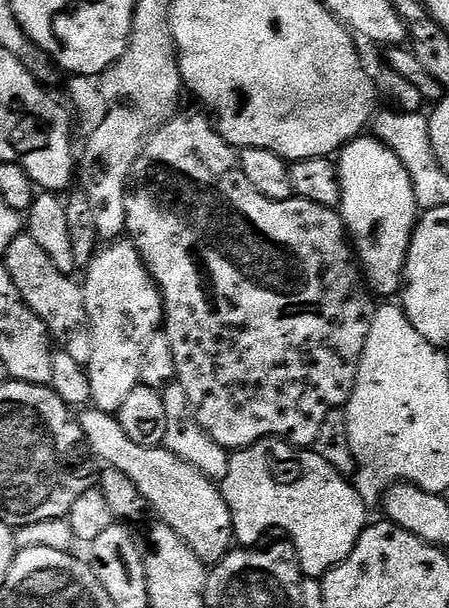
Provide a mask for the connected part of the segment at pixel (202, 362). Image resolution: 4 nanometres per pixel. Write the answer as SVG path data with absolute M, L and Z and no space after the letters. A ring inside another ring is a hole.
M175 113L169 122L164 123L146 141L146 146L136 156L136 164L132 164L124 200L128 240L136 248L147 272L162 293L164 333L168 336L168 344L172 344L176 384L184 388L194 423L228 452L254 446L265 438L280 438L299 448L313 447L313 442L322 434L326 417L333 410L341 411L352 396L360 368L360 356L368 340L368 328L372 328L375 299L356 261L351 239L342 223L342 215L335 207L312 204L312 200L303 198L292 197L277 202L268 200L268 196L260 196L260 192L252 188L248 176L244 176L244 168L240 168L238 150L218 133L215 123L202 114L182 113Z

